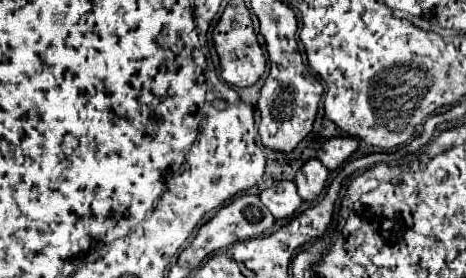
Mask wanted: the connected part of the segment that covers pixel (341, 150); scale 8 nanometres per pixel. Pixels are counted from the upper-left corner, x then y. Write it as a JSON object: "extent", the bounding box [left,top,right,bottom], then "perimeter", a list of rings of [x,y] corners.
{"extent":[318,136,358,170],"perimeter":[[[334,136],[322,144],[318,150],[318,160],[328,168],[334,170],[342,162],[346,162],[358,150],[358,140],[350,136]]]}

